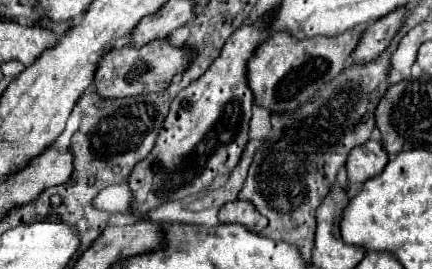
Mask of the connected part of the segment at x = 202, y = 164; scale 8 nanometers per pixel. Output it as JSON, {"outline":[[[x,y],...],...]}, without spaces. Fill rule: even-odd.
{"outline":[[[261,18],[253,26],[237,28],[209,70],[175,96],[151,154],[137,162],[129,174],[127,184],[133,192],[133,216],[143,218],[165,202],[197,194],[217,174],[235,168],[247,144],[253,106],[253,94],[245,86],[245,58],[257,48],[261,32]]]}

